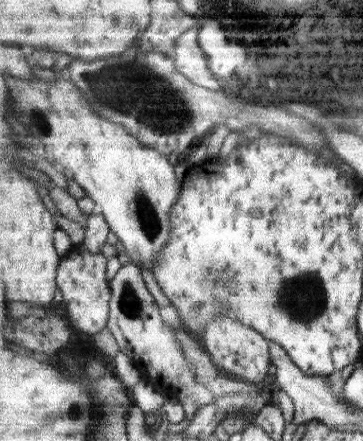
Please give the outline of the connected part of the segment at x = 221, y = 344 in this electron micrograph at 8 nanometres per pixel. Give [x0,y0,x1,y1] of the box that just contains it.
[204,313,274,384]

